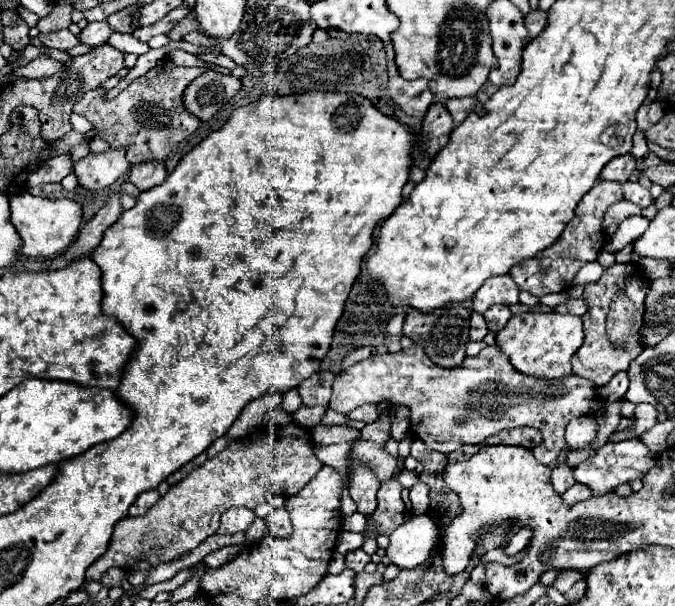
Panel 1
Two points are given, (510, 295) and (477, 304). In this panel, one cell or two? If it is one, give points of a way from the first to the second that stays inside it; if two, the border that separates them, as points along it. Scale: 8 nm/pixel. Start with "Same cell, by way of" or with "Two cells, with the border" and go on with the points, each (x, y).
Same cell, by way of (487, 296), (482, 305)

